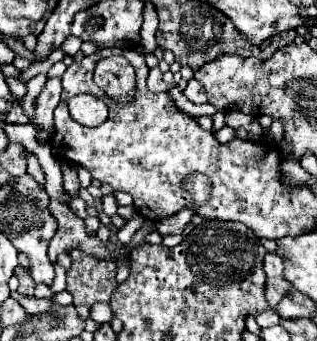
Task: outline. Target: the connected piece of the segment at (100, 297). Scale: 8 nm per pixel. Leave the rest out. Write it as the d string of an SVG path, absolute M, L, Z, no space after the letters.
M73 249L71 257L73 265L67 271L67 291L73 295L77 313L87 319L91 305L97 301L109 303L111 293L119 285L115 279L115 263L105 263L85 253L83 267L83 253L79 249Z

